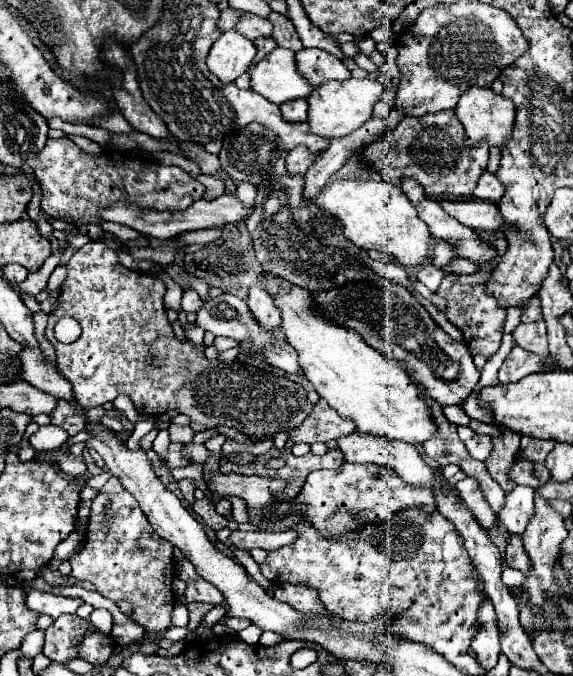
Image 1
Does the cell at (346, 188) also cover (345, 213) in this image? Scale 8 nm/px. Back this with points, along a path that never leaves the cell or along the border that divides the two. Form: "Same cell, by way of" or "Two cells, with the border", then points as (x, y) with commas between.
Same cell, by way of (339, 201)

